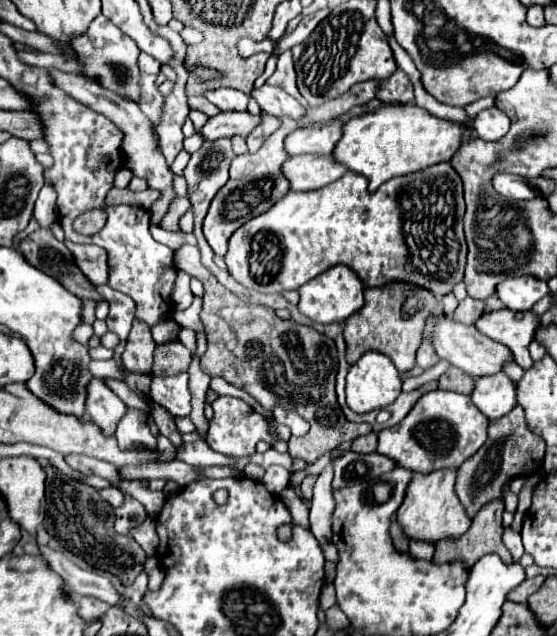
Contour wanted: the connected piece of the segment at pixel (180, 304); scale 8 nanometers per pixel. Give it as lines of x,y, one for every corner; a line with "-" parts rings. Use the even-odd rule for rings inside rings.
181,270
177,271
177,285
171,295
171,306
175,311
187,309
193,302
194,295
190,289
191,276

